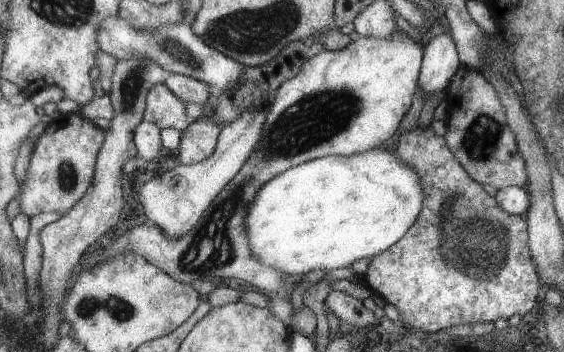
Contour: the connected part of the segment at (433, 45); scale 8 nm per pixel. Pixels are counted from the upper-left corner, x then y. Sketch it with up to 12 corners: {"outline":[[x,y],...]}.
{"outline":[[431,38],[417,86],[424,102],[445,90],[459,68],[453,39]]}

